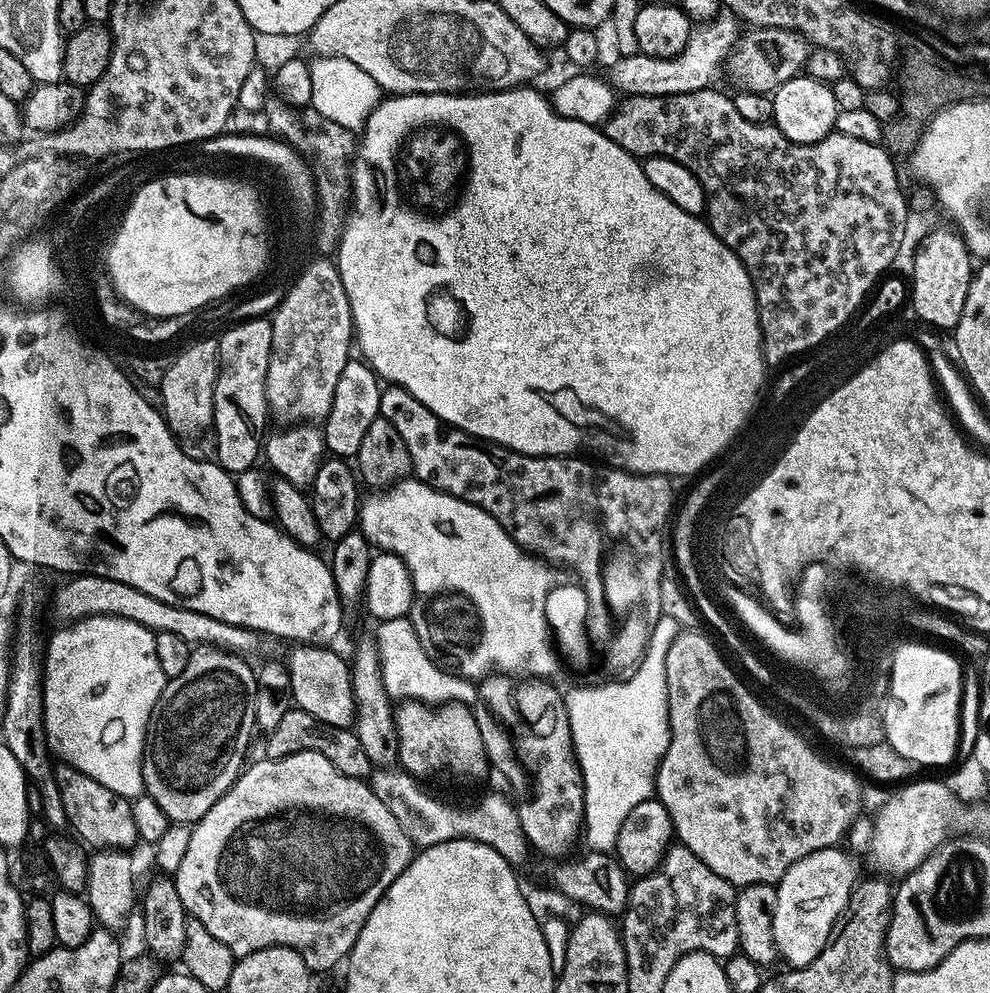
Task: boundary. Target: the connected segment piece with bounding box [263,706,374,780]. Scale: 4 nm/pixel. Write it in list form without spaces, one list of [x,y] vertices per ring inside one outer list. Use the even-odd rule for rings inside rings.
[[[295,706],[280,719],[278,726],[274,726],[272,732],[267,733],[265,740],[268,741],[264,744],[263,755],[270,760],[286,758],[292,752],[317,752],[330,758],[330,762],[334,762],[334,766],[338,766],[338,770],[342,770],[342,774],[353,776],[359,780],[364,780],[372,775],[374,765],[370,762],[370,758],[366,758],[366,750],[362,750],[362,742],[358,742],[356,733],[351,727],[326,724],[324,721],[306,714],[306,710]]]

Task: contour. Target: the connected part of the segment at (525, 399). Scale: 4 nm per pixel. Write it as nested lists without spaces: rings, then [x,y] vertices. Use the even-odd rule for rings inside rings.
[[[532,86],[499,90],[415,92],[409,96],[392,94],[381,99],[364,123],[354,159],[350,164],[350,208],[351,204],[352,213],[347,213],[344,226],[340,230],[340,243],[334,253],[334,263],[340,271],[342,286],[350,302],[355,347],[358,352],[360,348],[359,355],[371,366],[381,381],[406,389],[411,396],[418,398],[418,402],[422,402],[422,406],[426,406],[434,416],[443,420],[449,429],[475,436],[478,440],[487,440],[489,444],[500,444],[503,448],[527,456],[587,454],[589,457],[599,458],[605,465],[622,468],[626,472],[638,472],[642,476],[687,477],[690,469],[696,468],[697,462],[702,462],[711,450],[734,432],[737,422],[744,418],[744,412],[751,409],[754,392],[765,387],[764,347],[760,337],[760,315],[756,309],[756,295],[752,289],[752,273],[747,272],[737,256],[713,234],[712,229],[701,217],[686,214],[686,210],[678,210],[678,206],[674,206],[674,202],[670,202],[666,194],[662,194],[650,184],[650,178],[646,178],[644,173],[644,165],[637,157],[615,144],[597,125],[558,115],[551,99]]]

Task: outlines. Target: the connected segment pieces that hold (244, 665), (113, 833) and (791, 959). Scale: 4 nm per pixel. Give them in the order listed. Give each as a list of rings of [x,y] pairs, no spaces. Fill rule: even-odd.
[[[196,646],[192,648],[190,662],[182,674],[165,683],[162,694],[152,711],[148,723],[148,738],[144,753],[144,790],[162,808],[162,814],[173,824],[195,825],[230,790],[245,767],[244,755],[256,728],[254,722],[254,694],[257,673],[247,659],[223,652],[221,648]]]
[[[57,763],[55,769],[58,794],[62,794],[62,806],[66,810],[68,828],[76,831],[81,836],[79,839],[89,849],[128,850],[131,849],[132,843],[137,843],[138,837],[132,817],[132,800],[129,797],[114,794],[114,790],[106,790],[106,786],[102,786],[102,782],[94,782],[94,778],[82,774],[69,764]]]
[[[843,847],[823,848],[790,866],[779,884],[775,885],[778,894],[778,906],[774,906],[774,940],[776,948],[785,965],[792,968],[805,968],[812,964],[818,954],[832,939],[842,917],[848,912],[848,901],[852,899],[852,890],[858,883],[856,864],[843,852]]]

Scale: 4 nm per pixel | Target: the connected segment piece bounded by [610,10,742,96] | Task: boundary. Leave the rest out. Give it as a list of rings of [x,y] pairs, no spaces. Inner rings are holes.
[[[724,10],[697,23],[692,29],[686,46],[677,56],[670,58],[643,54],[621,56],[612,68],[611,83],[622,92],[624,90],[623,93],[628,96],[673,96],[715,85],[720,67],[733,55],[741,39],[742,31],[740,32],[736,23],[738,23],[737,17],[732,12]]]

